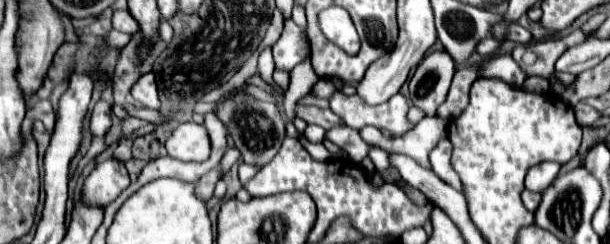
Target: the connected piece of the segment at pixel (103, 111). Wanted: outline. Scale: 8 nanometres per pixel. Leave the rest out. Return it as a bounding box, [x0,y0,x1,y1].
[90,100,112,136]

